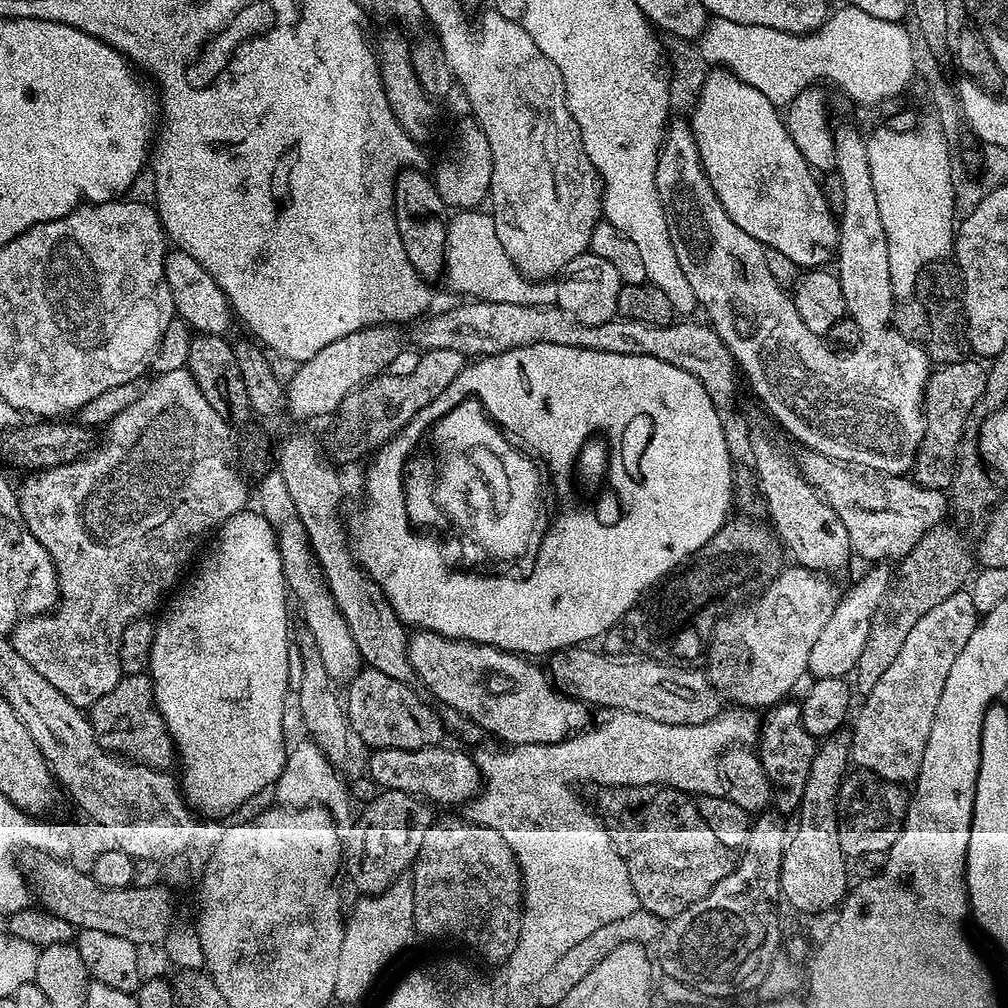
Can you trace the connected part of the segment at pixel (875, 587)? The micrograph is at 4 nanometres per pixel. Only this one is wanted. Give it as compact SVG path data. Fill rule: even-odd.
M872 566L868 573L849 590L839 597L835 610L827 619L822 634L815 639L814 647L810 650L808 671L816 678L847 677L855 673L856 664L862 657L863 647L866 646L867 635L870 634L872 619L883 603L890 589L890 576L887 567Z

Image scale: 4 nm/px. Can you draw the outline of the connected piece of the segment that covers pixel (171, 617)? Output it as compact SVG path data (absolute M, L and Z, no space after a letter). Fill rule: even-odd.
M245 510L234 514L225 524L221 524L214 533L216 541L212 549L199 557L200 565L191 569L192 577L175 589L174 595L167 601L168 609L161 620L155 621L156 633L150 650L150 662L147 671L152 678L152 693L156 699L156 709L162 714L172 742L176 746L178 757L178 783L185 800L197 813L204 816L228 816L236 812L247 800L252 800L263 788L271 789L279 780L284 769L284 699L289 699L290 683L288 671L290 663L287 657L290 639L288 639L288 598L290 589L284 579L284 563L280 557L280 545L276 540L276 532L272 523L259 510Z

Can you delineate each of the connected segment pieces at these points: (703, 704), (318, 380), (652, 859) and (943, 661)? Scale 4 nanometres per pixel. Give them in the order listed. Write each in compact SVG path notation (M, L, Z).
M592 646L563 648L561 652L551 653L548 662L547 671L557 688L589 705L601 704L608 708L604 710L633 712L667 724L701 724L713 720L722 711L722 697L701 669L699 672L696 668L683 668L680 664L663 664L660 660L651 660L636 652L595 652Z
M390 324L363 328L354 334L346 334L346 338L330 342L326 350L318 350L314 358L303 361L297 367L300 369L286 380L286 408L290 416L292 414L296 420L308 420L311 416L335 413L351 392L374 377L387 373L390 362L398 358L401 348L406 344L398 329L399 327Z
M658 783L621 784L604 786L599 791L600 797L597 798L595 807L604 822L604 827L608 829L613 848L622 858L622 862L626 862L630 882L636 891L637 905L661 922L675 921L689 910L695 909L718 886L718 882L722 882L722 878L726 878L732 872L733 849L718 842L718 837L711 832L710 826L702 818L699 807L693 801L691 804L688 801L691 799L677 788Z
M968 590L950 594L944 602L939 602L938 606L934 606L925 617L915 623L897 658L887 667L874 690L863 697L864 705L861 706L856 721L855 716L851 721L851 763L857 769L874 772L881 780L889 782L915 781L926 750L926 742L930 738L930 730L934 726L934 710L938 710L936 696L942 698L942 686L946 686L950 666L954 666L954 658L958 658L962 646L966 646L970 634L974 634L977 623L978 613L972 601L972 593Z

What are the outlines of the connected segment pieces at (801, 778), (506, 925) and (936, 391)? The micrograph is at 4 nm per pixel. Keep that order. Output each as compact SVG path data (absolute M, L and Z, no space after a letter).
M779 702L767 709L768 717L758 728L758 755L774 789L775 807L799 809L806 778L810 778L811 763L818 747L817 737L808 732L799 703Z
M464 818L437 819L426 830L426 838L422 838L416 863L410 869L410 879L414 886L414 922L421 937L453 940L477 952L488 964L507 965L520 941L520 926L524 922L524 893L520 864L498 830Z
M979 359L941 364L929 375L924 391L924 437L911 471L917 484L927 488L951 489L956 466L962 455L960 443L964 440L964 427L972 411L981 407L987 381L988 368Z

